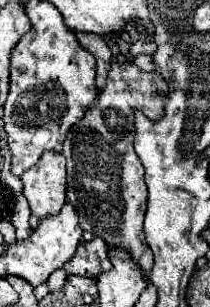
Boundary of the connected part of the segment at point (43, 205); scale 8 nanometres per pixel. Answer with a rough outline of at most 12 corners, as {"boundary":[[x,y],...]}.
{"boundary":[[47,151],[21,175],[23,195],[39,219],[66,202],[66,159]]}

